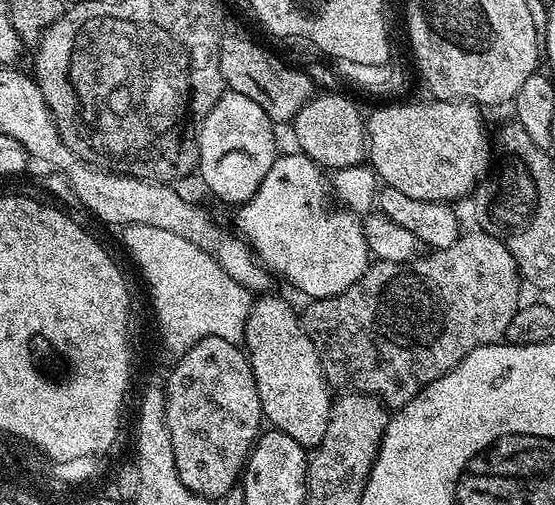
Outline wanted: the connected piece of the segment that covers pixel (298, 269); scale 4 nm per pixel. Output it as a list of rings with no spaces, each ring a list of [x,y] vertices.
[[[292,151],[286,155],[278,156],[277,162],[271,167],[271,171],[267,171],[267,179],[263,179],[263,183],[259,187],[259,191],[249,201],[246,201],[244,205],[240,206],[236,210],[237,213],[237,229],[236,232],[240,234],[242,238],[247,242],[250,249],[253,250],[258,261],[269,270],[270,274],[276,275],[277,273],[281,277],[286,277],[295,288],[301,293],[306,293],[306,298],[316,299],[318,297],[330,297],[331,295],[339,295],[343,291],[347,291],[347,287],[351,287],[351,283],[355,283],[359,280],[364,273],[369,270],[371,264],[371,254],[369,251],[369,239],[365,235],[365,226],[362,218],[357,218],[353,213],[365,213],[368,214],[369,208],[374,208],[375,198],[379,193],[379,178],[376,173],[373,172],[372,168],[368,164],[362,163],[357,166],[347,167],[346,169],[336,170],[332,174],[333,177],[333,193],[346,205],[349,209],[332,209],[329,206],[329,185],[325,182],[326,174],[320,165],[317,165],[309,157],[305,156],[300,151]]]

